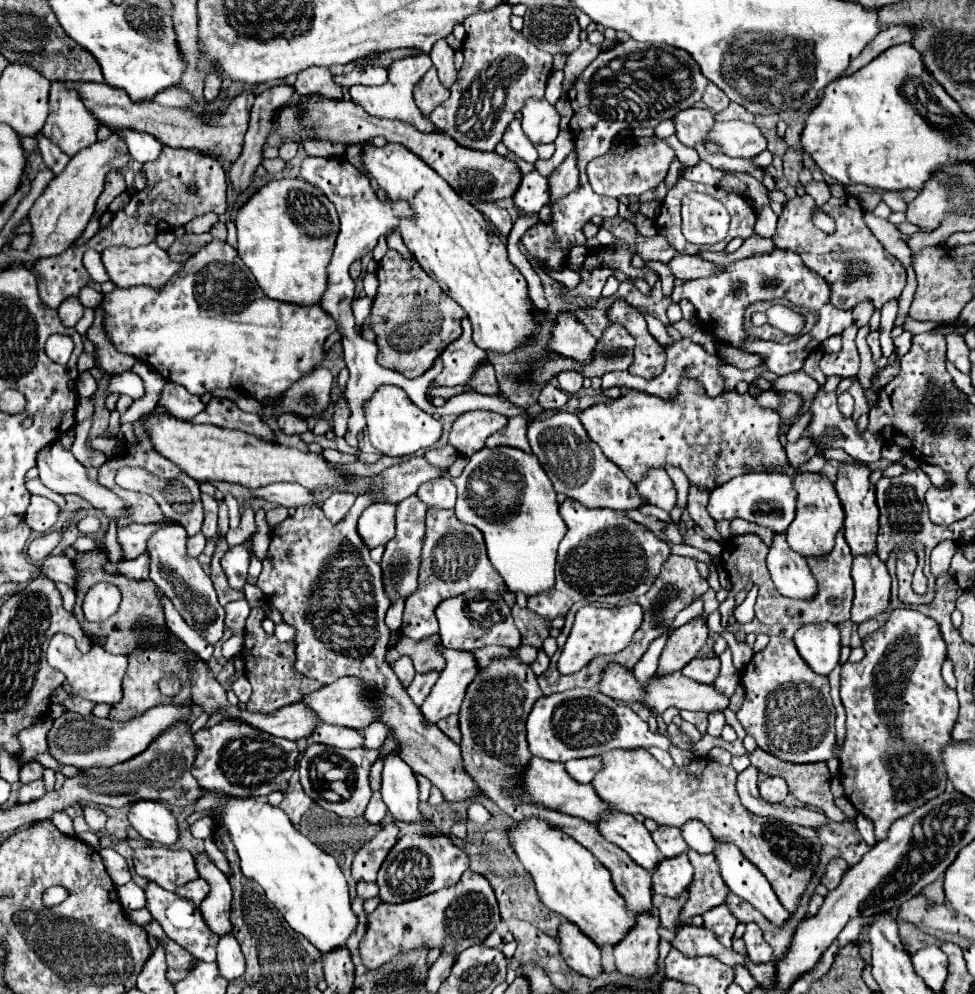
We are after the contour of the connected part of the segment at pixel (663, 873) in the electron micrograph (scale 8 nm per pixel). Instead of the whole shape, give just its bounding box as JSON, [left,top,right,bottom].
[652,855,692,897]

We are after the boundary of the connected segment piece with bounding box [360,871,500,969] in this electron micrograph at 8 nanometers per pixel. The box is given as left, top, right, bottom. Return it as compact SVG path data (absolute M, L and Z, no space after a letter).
M464 871L456 885L444 887L428 897L404 905L380 903L368 915L368 929L360 941L360 959L368 969L374 969L414 949L440 949L442 953L458 955L472 945L482 945L498 921L498 903L488 881L474 871Z

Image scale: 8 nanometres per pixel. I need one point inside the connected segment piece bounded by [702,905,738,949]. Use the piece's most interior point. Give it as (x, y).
(720, 921)

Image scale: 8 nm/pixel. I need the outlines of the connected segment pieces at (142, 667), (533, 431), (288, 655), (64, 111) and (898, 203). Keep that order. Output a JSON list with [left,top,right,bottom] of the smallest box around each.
[[110,649,192,723],[528,411,644,509],[242,609,324,713],[42,83,98,157],[882,191,906,211]]

